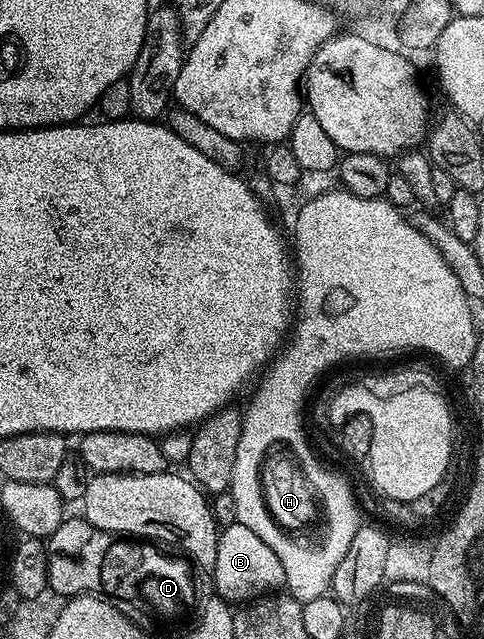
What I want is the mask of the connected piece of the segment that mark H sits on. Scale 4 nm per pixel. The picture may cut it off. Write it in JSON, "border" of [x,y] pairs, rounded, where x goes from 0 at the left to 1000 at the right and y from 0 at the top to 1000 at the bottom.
{"border":[[[589,687],[558,692],[539,707],[527,734],[539,792],[548,792],[556,817],[564,817],[564,823],[572,823],[572,829],[581,829],[597,848],[663,858],[663,851],[674,850],[674,837],[680,837],[678,792],[605,695]]]}

